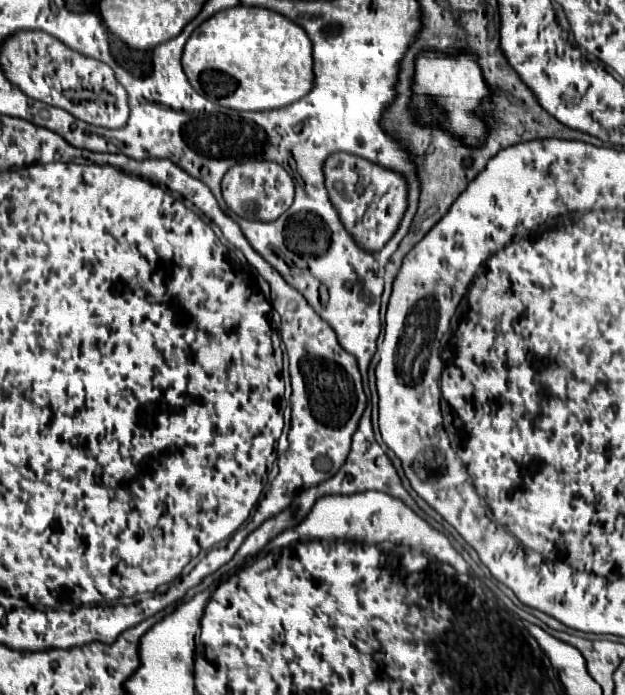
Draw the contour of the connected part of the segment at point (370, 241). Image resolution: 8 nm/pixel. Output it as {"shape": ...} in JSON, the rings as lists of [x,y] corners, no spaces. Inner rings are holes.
{"shape":[[[333,153],[325,165],[325,187],[335,205],[345,229],[355,243],[367,251],[377,253],[395,235],[407,207],[407,183],[399,171],[381,167],[351,153]]]}

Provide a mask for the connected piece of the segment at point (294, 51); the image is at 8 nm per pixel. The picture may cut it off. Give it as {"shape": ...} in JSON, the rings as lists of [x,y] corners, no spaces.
{"shape":[[[235,5],[199,25],[183,51],[183,69],[193,89],[209,101],[237,109],[281,109],[313,89],[313,47],[293,19],[265,7]]]}

